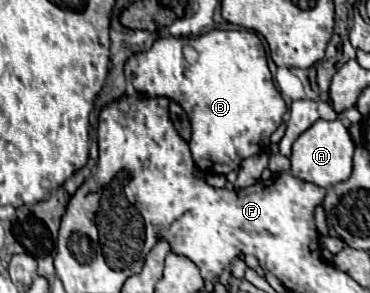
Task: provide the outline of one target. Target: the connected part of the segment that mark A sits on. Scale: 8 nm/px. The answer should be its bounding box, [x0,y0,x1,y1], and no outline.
[289,119,353,187]

